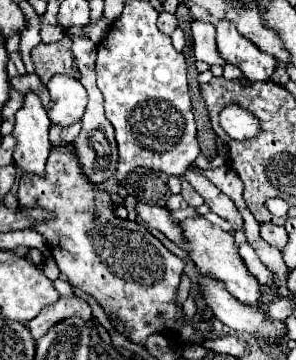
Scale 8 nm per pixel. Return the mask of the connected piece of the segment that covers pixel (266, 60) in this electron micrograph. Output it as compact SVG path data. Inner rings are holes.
M220 19L216 25L216 43L220 55L242 69L250 81L268 81L278 65L278 59L260 51L250 39L238 33L236 25L228 19Z

